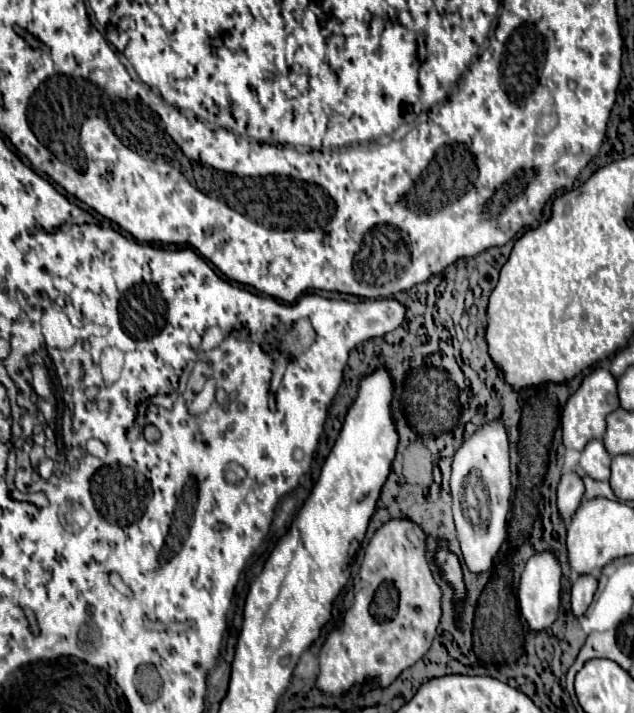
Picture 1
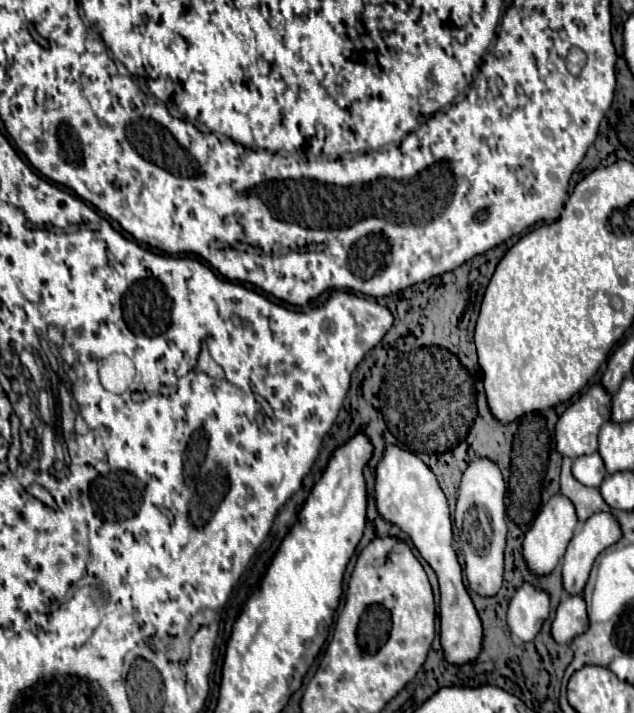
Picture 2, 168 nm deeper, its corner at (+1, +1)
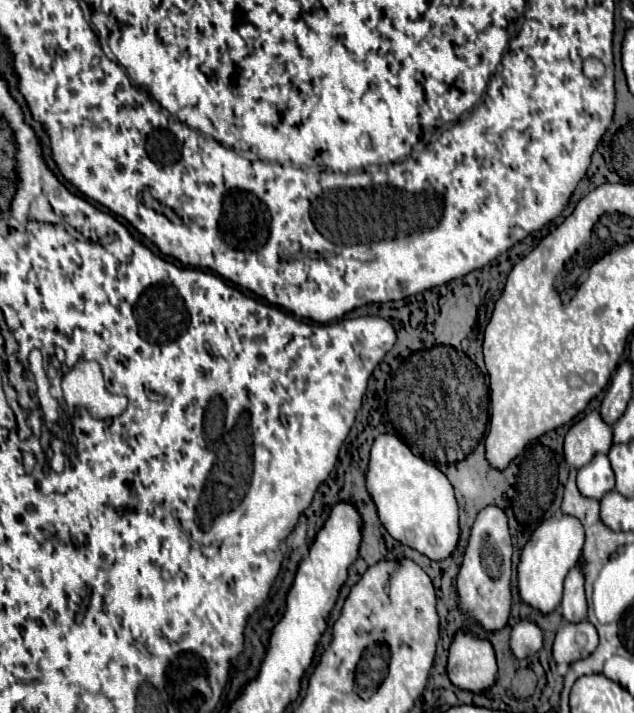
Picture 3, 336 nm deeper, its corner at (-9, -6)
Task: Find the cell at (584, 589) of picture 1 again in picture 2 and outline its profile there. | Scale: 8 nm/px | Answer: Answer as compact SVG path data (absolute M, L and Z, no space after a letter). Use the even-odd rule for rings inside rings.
M570 597L562 601L556 609L556 617L552 621L552 639L556 643L568 643L574 637L582 635L588 629L586 603L582 597Z

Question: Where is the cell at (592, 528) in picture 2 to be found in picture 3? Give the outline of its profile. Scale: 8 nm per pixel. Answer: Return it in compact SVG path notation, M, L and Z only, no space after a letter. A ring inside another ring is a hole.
M580 564L568 572L560 610L564 620L568 622L580 622L586 618L588 604L586 604L586 592L584 592L584 572L580 572Z

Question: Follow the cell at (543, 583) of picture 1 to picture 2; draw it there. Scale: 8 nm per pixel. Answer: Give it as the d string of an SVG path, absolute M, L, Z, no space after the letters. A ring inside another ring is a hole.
M524 583L510 599L508 629L520 641L532 641L538 635L548 613L550 613L548 593L536 589L530 583Z

